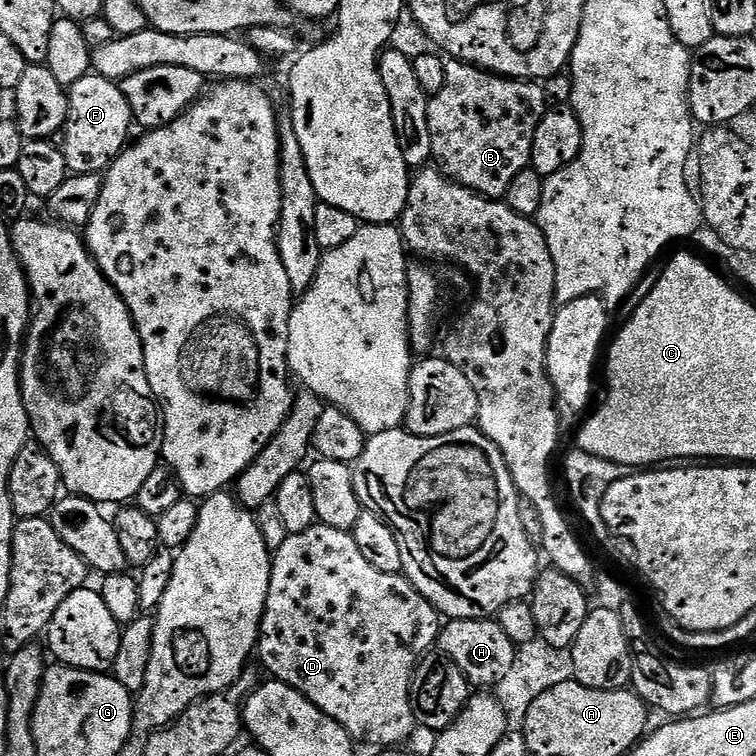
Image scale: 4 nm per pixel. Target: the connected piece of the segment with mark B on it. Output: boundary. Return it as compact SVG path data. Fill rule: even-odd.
M449 59L442 90L428 101L428 129L435 167L454 184L500 200L518 170L532 162L534 130L549 108L543 87L531 80L514 80L485 72L473 64Z

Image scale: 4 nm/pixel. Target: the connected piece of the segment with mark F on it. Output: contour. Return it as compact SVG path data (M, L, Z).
M97 74L78 78L78 82L67 89L67 94L68 123L62 132L62 147L68 171L77 176L103 173L129 143L128 131L134 128L130 106L117 81Z

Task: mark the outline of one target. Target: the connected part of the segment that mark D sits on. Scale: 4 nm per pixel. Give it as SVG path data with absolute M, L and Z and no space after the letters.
M319 522L313 524L310 530L302 530L302 534L287 536L282 546L274 552L272 558L272 573L270 574L270 594L266 594L264 617L260 623L260 638L258 641L258 660L264 663L269 677L281 680L294 690L298 690L318 710L322 710L334 722L338 722L347 730L353 741L364 744L400 744L408 742L418 725L416 715L412 709L412 675L416 672L416 665L423 656L433 651L434 645L439 641L442 617L434 605L408 581L408 577L395 572L386 574L378 570L360 551L358 542L354 542L351 532L334 530L334 526L326 526Z

